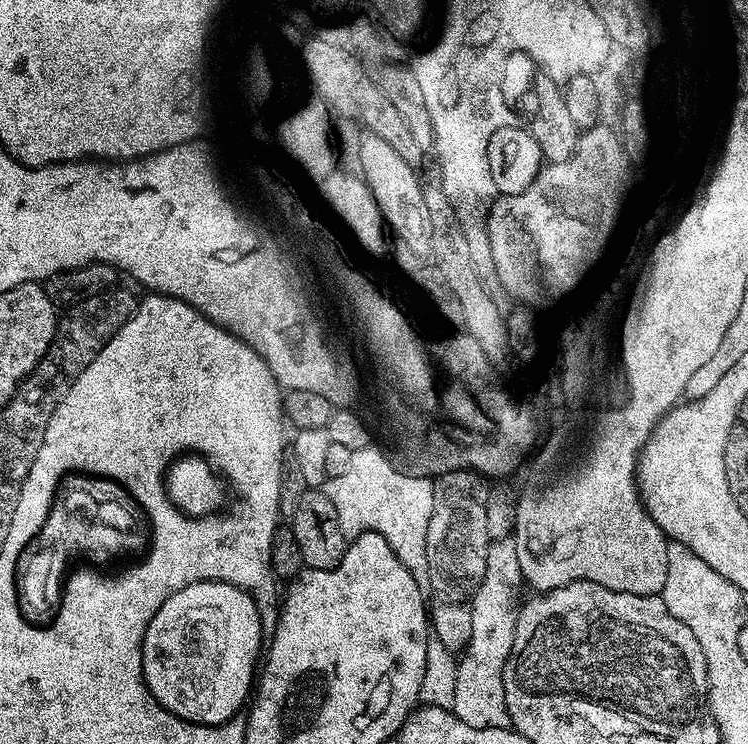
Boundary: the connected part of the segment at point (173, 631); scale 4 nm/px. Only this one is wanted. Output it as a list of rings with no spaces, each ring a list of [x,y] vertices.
[[[219,582],[191,584],[182,590],[178,590],[173,596],[168,596],[162,601],[158,614],[154,614],[154,618],[146,630],[144,641],[140,647],[140,653],[142,654],[143,676],[147,688],[154,694],[155,700],[158,701],[167,712],[182,718],[184,721],[190,721],[191,724],[224,724],[230,717],[237,715],[241,711],[240,706],[243,702],[245,705],[254,684],[256,667],[262,656],[262,637],[260,635],[258,610],[254,606],[254,602],[250,596],[242,591],[241,588],[235,588],[229,584],[222,584]]]

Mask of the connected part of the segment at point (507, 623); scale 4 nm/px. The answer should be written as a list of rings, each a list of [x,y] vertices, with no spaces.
[[[511,535],[505,539],[491,541],[488,545],[482,582],[470,601],[471,638],[454,668],[456,681],[452,684],[450,711],[466,726],[507,728],[512,723],[506,710],[504,666],[513,648],[517,618],[522,607],[518,598],[523,584],[515,537]]]

